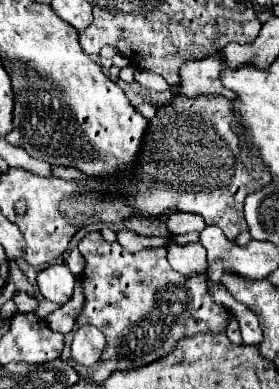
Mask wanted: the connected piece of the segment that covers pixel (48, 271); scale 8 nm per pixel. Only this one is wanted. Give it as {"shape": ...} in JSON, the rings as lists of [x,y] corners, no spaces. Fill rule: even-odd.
{"shape":[[[52,265],[38,273],[38,291],[42,299],[64,305],[70,301],[76,279],[66,265]]]}

